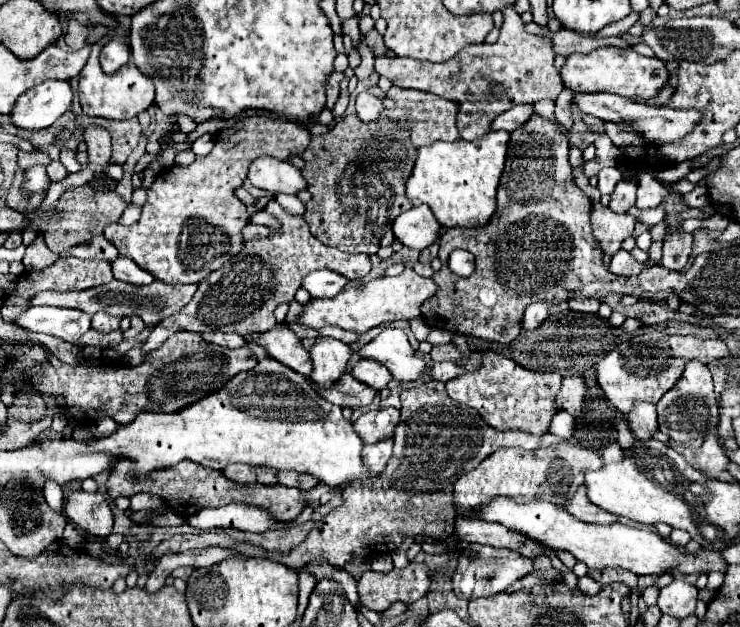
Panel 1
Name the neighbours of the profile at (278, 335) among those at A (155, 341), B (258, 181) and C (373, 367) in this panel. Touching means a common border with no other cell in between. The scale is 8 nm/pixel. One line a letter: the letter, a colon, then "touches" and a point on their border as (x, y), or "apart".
A: touches (261, 333)
B: apart
C: apart

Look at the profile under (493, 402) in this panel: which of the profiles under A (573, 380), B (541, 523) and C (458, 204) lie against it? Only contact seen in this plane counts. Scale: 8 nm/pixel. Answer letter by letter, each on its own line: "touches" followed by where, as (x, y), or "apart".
A: touches (557, 394)
B: apart
C: apart

